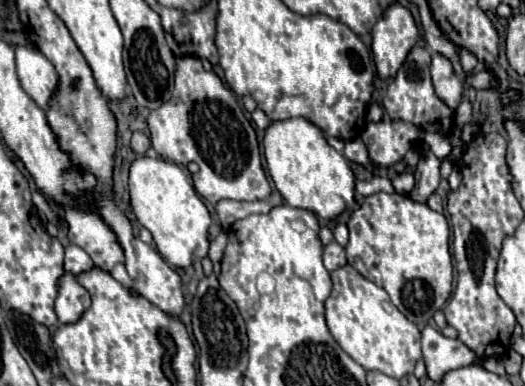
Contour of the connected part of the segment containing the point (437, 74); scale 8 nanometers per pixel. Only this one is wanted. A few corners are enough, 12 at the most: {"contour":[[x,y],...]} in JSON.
{"contour":[[432,54],[430,74],[436,96],[456,110],[462,82],[450,60]]}

